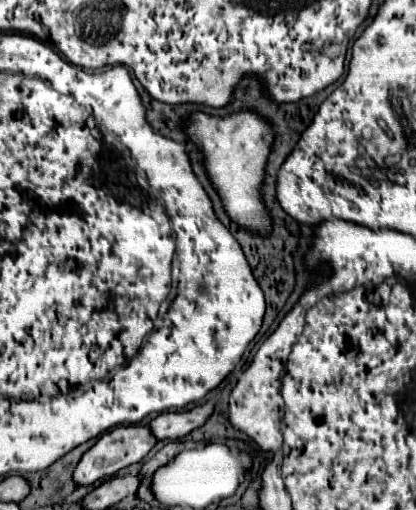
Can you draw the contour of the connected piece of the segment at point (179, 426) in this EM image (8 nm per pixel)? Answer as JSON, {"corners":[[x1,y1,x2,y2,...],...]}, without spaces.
{"corners":[[206,402,186,412,166,412,150,420,148,428,158,440,178,440,200,428,214,410,214,402]]}

